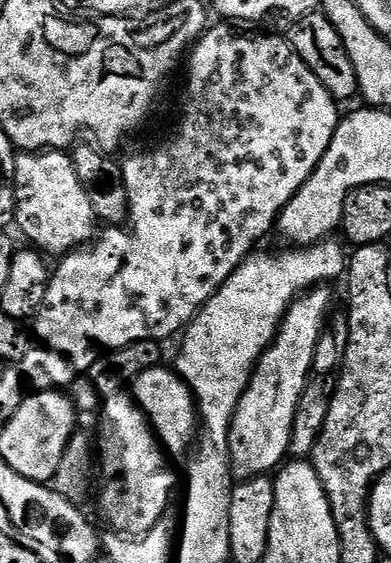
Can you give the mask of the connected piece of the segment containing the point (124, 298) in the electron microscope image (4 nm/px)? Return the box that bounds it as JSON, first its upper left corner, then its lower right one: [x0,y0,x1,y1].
[19,25,339,391]

